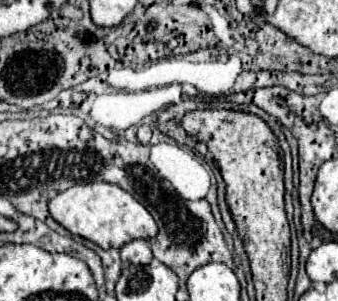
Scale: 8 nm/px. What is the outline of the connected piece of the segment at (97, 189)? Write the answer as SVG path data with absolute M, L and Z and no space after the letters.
M84 183L58 193L50 201L50 215L72 235L80 235L102 249L120 249L134 239L148 241L158 233L156 221L152 219L148 209L140 205L128 191L110 183Z

